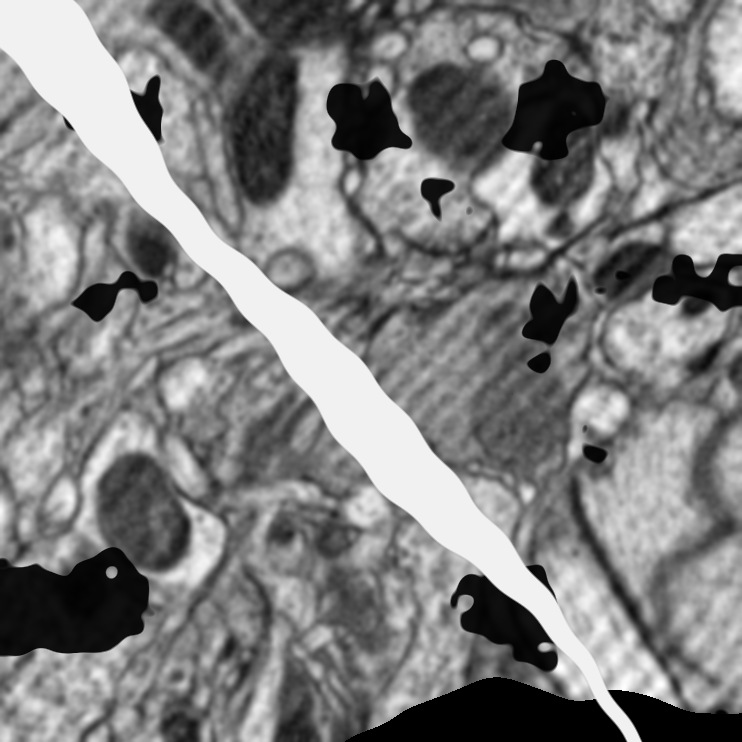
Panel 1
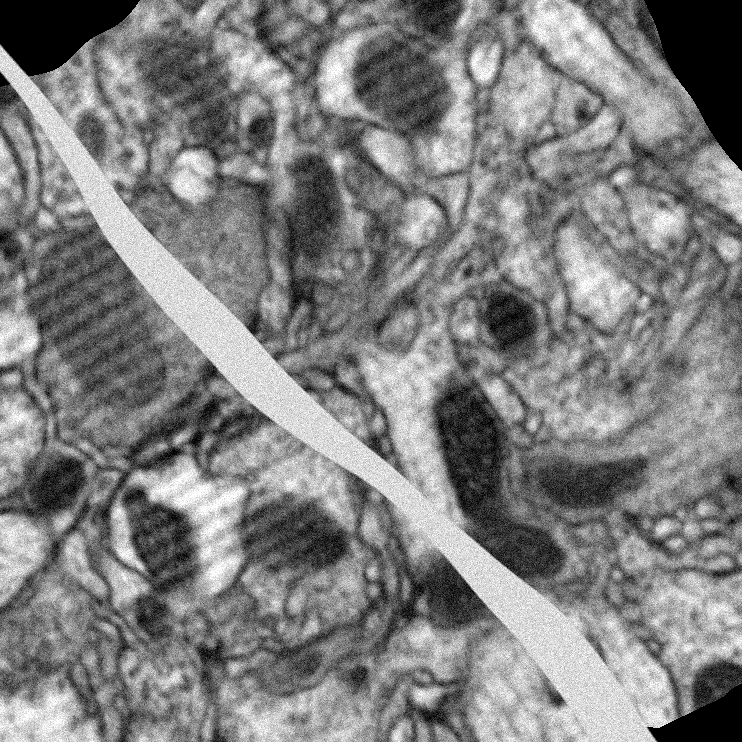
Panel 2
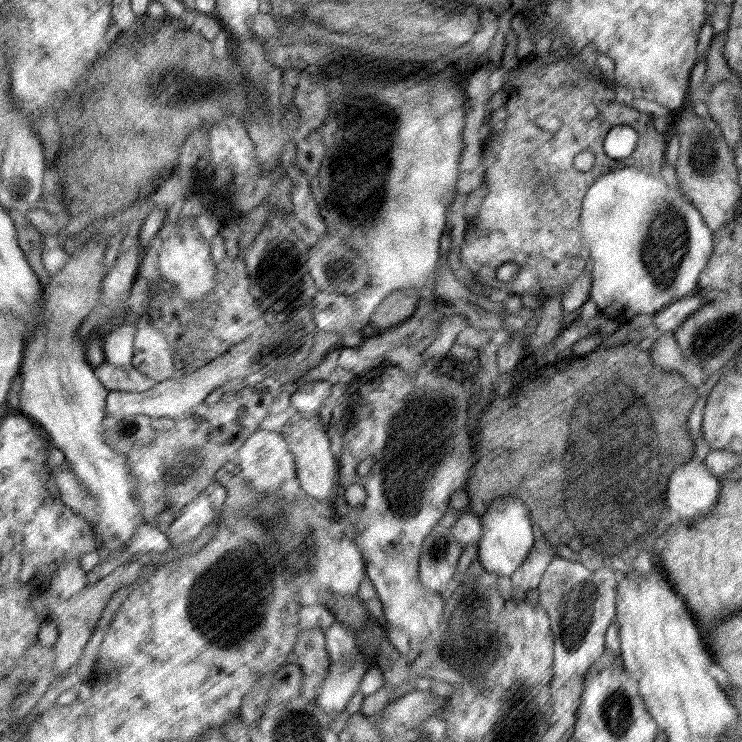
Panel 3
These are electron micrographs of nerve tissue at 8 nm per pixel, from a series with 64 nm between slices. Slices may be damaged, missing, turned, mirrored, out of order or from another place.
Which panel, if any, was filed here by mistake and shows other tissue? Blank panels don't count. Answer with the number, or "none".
none

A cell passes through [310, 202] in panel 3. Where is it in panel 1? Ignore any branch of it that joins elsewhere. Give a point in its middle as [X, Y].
[227, 205]

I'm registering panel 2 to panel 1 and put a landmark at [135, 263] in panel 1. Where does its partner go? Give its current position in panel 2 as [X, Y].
[513, 295]

